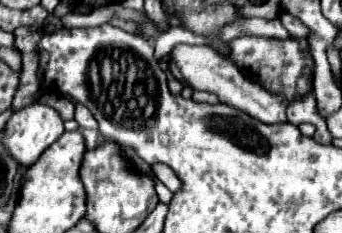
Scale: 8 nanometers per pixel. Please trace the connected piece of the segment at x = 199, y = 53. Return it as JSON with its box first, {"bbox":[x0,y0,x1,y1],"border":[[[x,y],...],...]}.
{"bbox":[170,46,288,124],"border":[[[176,46],[170,60],[172,74],[182,80],[184,84],[190,84],[194,90],[210,90],[220,96],[220,102],[230,102],[230,106],[238,106],[238,110],[246,110],[246,114],[258,118],[260,122],[272,124],[272,122],[288,122],[286,118],[286,102],[282,96],[268,94],[256,80],[250,80],[244,76],[230,58],[218,56],[210,46]]]}

